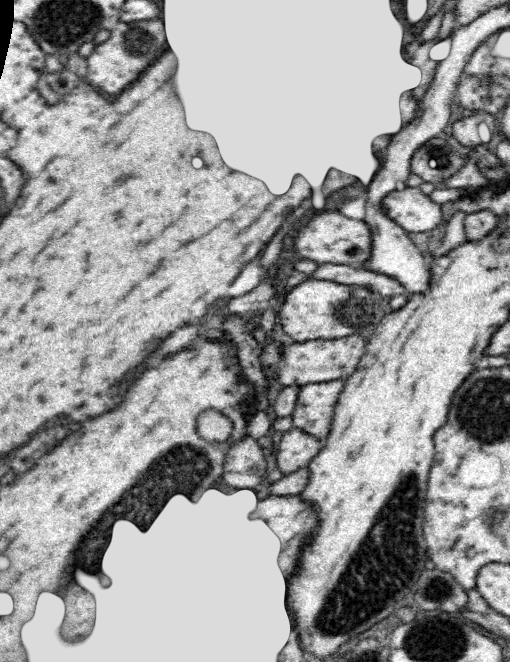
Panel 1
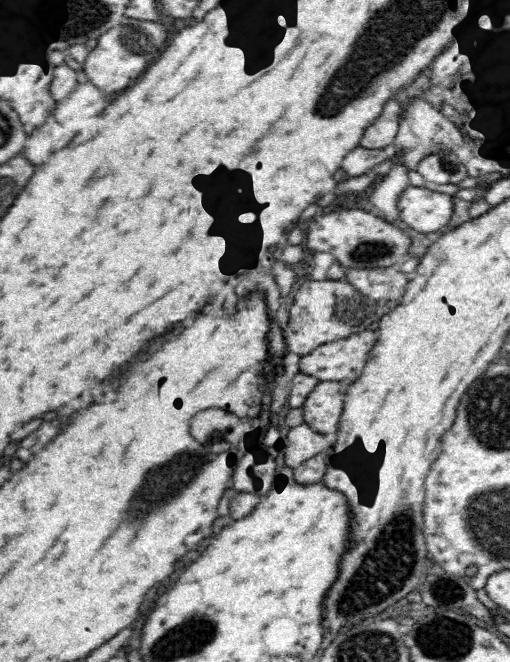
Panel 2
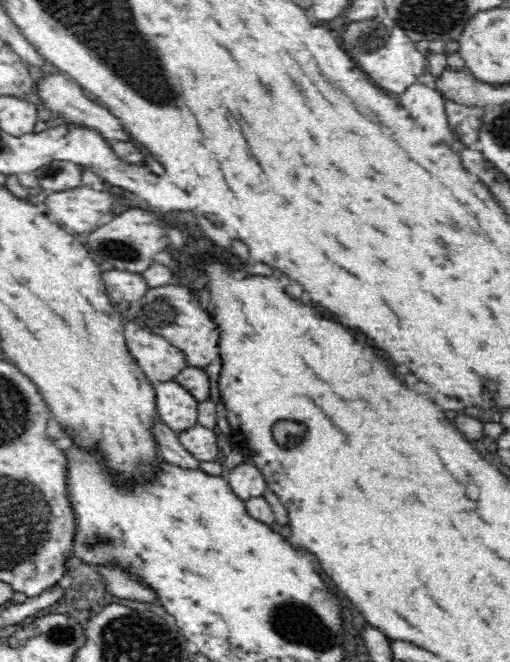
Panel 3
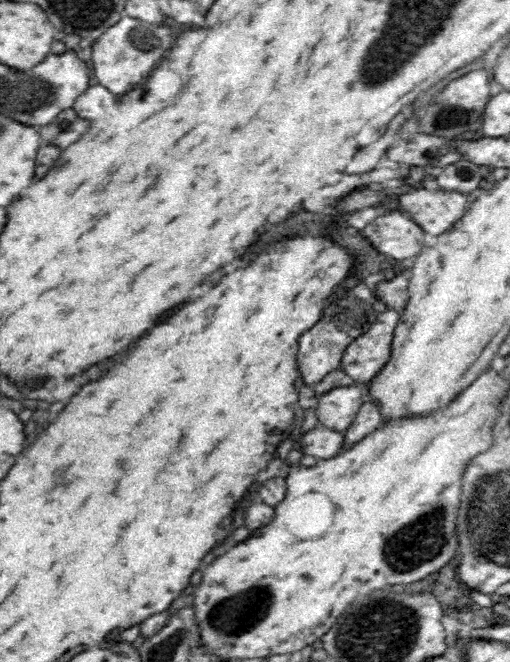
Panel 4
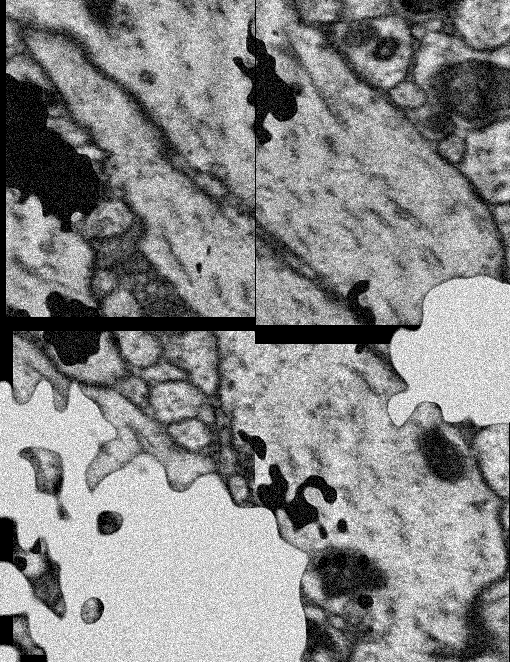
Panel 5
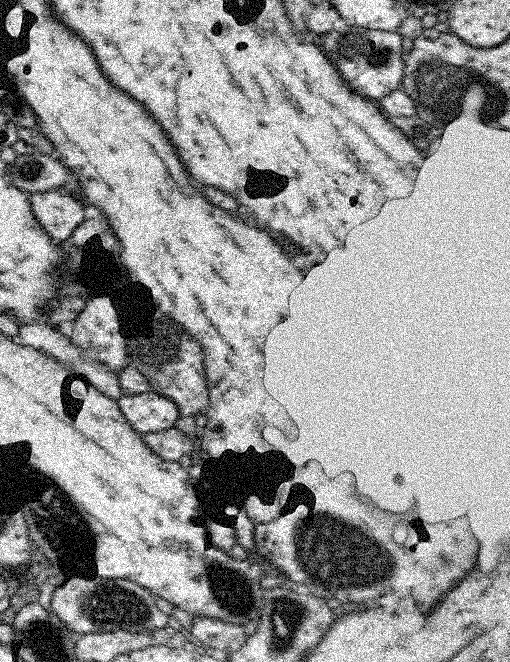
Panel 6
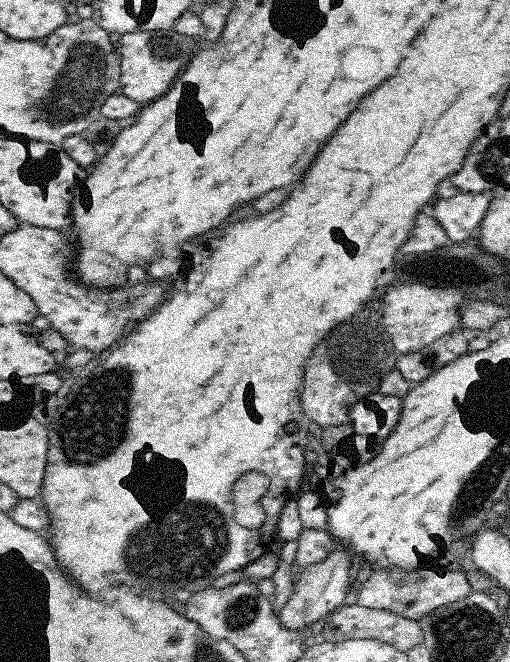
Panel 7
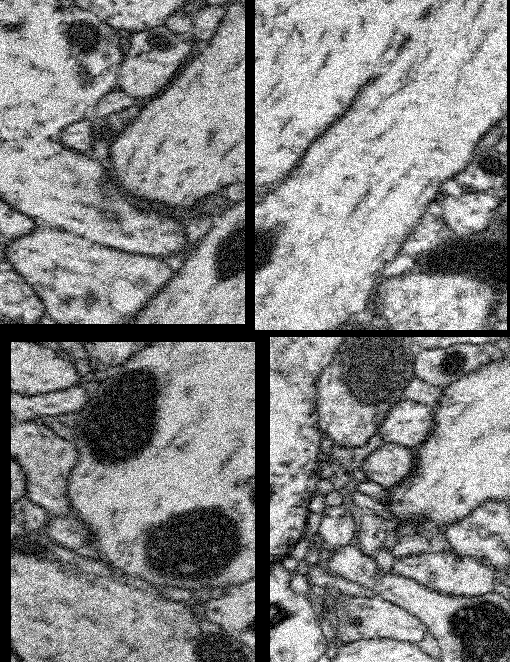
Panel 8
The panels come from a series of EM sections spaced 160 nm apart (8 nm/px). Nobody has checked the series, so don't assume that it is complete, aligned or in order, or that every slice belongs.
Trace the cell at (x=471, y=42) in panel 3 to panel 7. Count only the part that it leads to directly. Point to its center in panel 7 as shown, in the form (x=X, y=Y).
(x=22, y=10)

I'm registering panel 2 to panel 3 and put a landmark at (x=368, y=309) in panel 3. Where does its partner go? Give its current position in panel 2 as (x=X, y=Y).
(x=141, y=309)

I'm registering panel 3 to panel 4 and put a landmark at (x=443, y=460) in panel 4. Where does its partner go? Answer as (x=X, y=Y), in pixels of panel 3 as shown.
(x=66, y=460)

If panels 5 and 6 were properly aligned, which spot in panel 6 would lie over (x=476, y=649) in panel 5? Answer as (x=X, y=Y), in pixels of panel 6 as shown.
(x=477, y=637)

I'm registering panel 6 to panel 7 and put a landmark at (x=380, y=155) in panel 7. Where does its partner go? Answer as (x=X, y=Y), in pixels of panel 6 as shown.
(x=129, y=155)

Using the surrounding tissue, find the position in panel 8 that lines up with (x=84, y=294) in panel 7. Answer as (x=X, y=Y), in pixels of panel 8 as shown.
(x=74, y=286)

